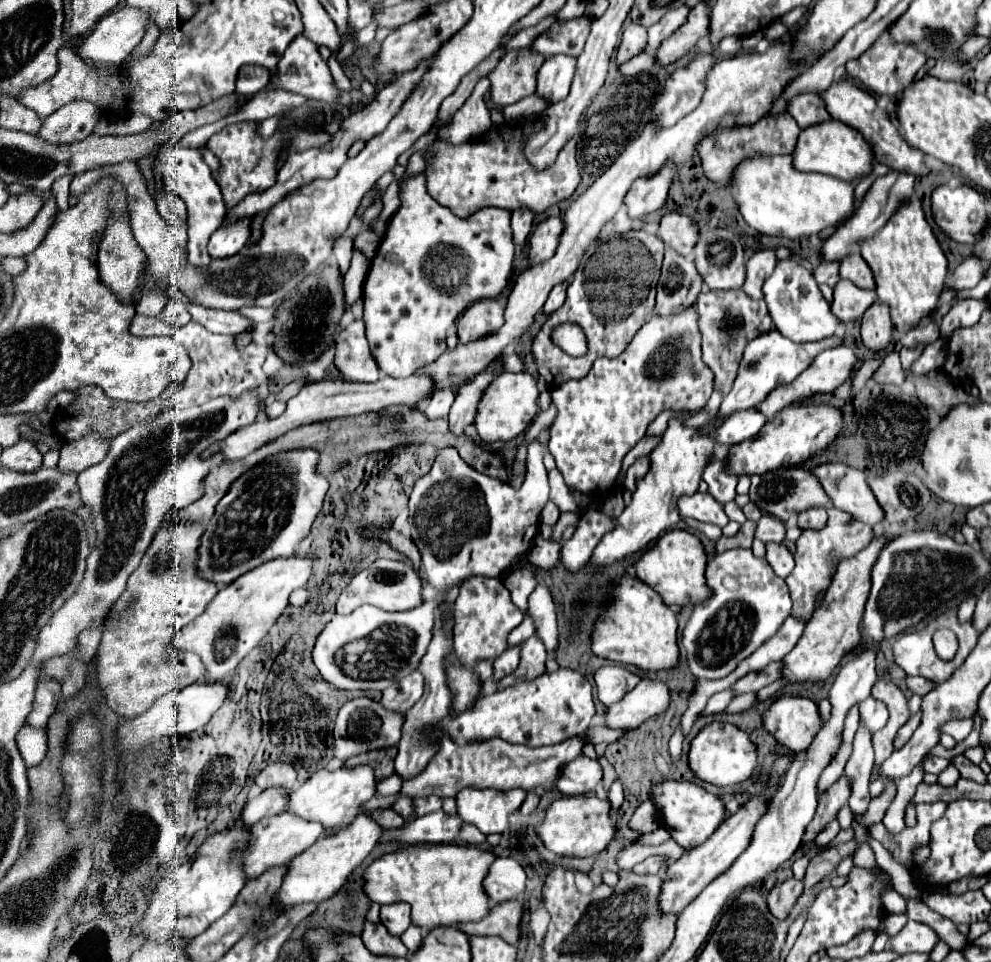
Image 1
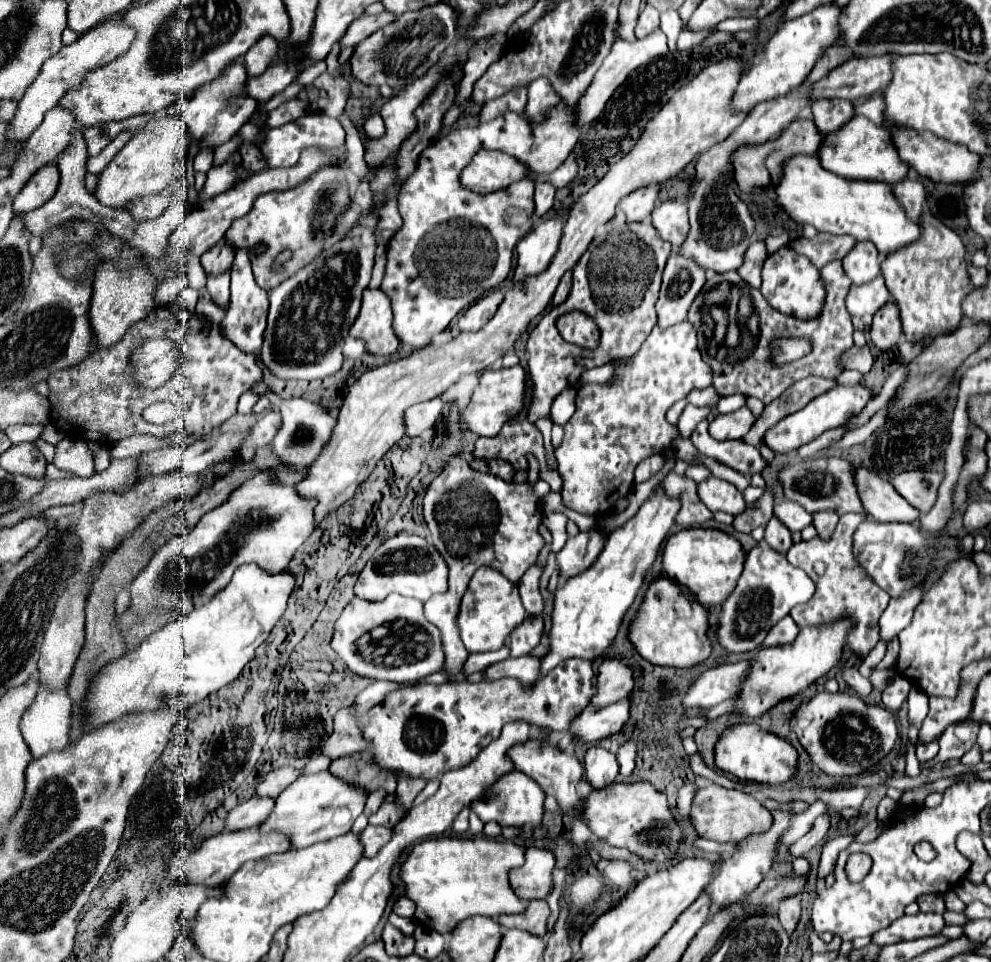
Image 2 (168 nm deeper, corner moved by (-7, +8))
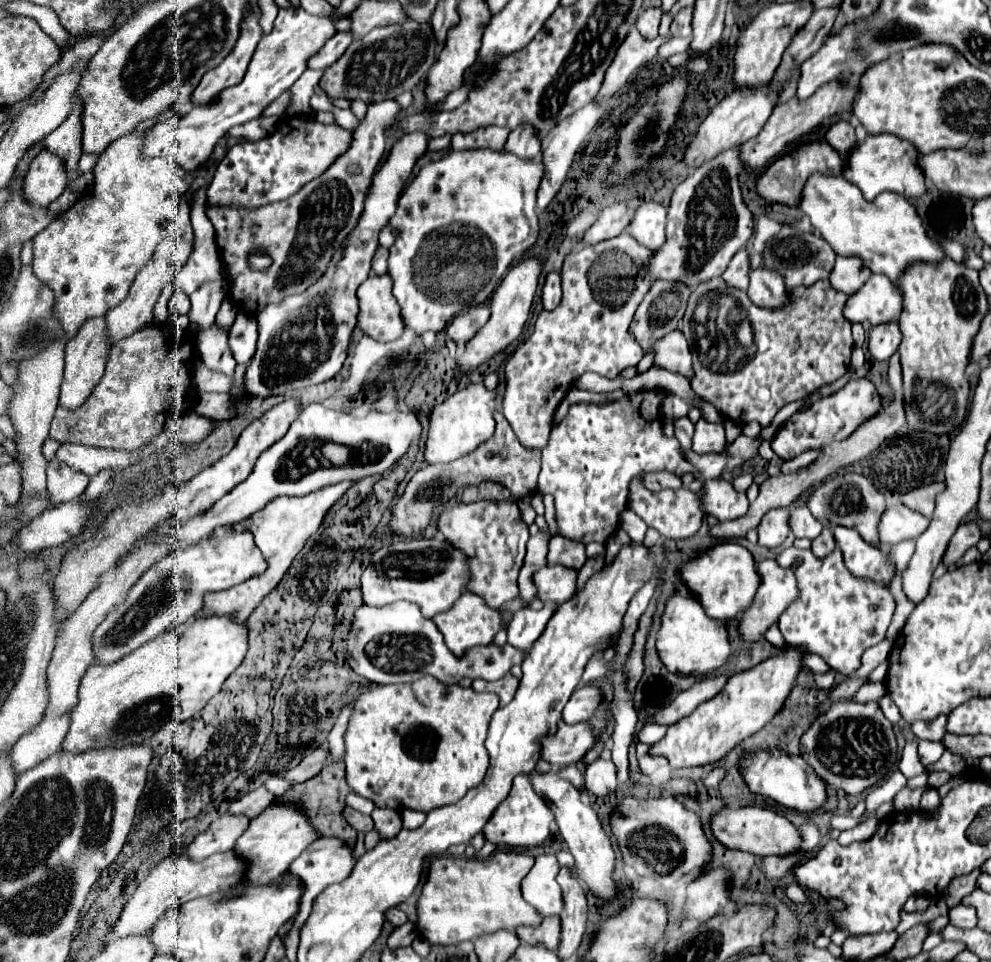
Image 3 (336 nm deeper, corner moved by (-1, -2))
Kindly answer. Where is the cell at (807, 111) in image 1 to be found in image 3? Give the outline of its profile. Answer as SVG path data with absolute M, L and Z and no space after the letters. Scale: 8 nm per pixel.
M835 121L835 123L831 123L831 127L825 133L825 139L843 157L847 157L855 149L855 145L857 145L855 131L853 131L853 127L847 121Z

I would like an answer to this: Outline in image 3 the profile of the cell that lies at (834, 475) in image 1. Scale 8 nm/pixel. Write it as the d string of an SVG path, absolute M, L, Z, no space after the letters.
M903 503L889 505L879 521L881 543L885 547L889 547L889 545L897 545L905 539L917 539L929 527L929 523L931 523L931 519L915 513L913 509L905 507Z

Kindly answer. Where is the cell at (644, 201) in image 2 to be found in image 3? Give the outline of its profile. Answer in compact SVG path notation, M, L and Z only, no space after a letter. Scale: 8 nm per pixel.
M625 203L609 205L609 207L601 209L597 221L585 231L581 243L583 245L593 245L593 243L617 237L619 233L623 233L627 229L629 223L631 223L631 213L627 211Z

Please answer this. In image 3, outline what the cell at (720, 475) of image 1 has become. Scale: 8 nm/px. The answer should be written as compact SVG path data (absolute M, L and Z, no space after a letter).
M677 417L673 421L673 425L675 425L675 437L681 443L681 447L691 449L691 439L693 439L693 431L695 431L695 425L691 423L691 419L689 417Z

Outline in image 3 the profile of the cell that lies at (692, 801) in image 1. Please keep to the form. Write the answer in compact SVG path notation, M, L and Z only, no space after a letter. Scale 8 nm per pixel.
M727 807L713 815L711 829L715 837L721 841L721 845L725 845L727 849L739 849L739 851L747 851L759 857L767 857L767 855L787 857L801 851L799 829L791 821L787 821L783 815L769 809L761 809L761 807L745 807L737 811Z

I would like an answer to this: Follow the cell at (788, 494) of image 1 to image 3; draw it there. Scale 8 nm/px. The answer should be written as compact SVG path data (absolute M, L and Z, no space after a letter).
M839 473L829 477L827 481L823 481L821 485L815 487L815 491L809 497L807 507L811 509L811 513L823 523L823 525L843 525L843 527L851 527L857 529L857 533L871 545L881 545L879 541L879 515L883 515L885 511L885 497L873 487L873 483L857 473Z

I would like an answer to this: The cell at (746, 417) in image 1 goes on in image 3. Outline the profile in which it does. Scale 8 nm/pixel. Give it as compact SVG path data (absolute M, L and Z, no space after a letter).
M699 419L695 423L693 447L695 453L721 453L725 449L725 431L721 423L709 423Z

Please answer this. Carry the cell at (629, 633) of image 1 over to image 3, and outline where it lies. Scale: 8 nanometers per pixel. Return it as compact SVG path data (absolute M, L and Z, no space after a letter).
M677 593L667 601L667 609L661 619L661 629L657 633L657 651L671 673L709 675L721 665L725 665L731 655L727 623L711 619L703 611L703 605L697 597L689 593Z

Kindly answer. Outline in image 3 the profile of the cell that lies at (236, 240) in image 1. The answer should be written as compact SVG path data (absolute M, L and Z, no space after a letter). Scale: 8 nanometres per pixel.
M215 281L215 283L205 283L191 295L191 311L189 311L189 321L191 329L195 333L203 331L203 327L209 327L215 323L215 315L221 307L221 301L225 299L225 283Z

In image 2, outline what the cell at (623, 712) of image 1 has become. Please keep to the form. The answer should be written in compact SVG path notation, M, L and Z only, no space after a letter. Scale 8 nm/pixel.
M631 699L617 701L607 707L589 705L573 723L571 731L579 741L597 743L605 737L611 737L623 729L631 715Z

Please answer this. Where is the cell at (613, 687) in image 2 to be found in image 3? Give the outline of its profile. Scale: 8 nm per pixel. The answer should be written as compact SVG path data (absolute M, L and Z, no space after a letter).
M583 685L575 689L571 699L567 701L567 707L563 709L563 721L571 725L587 721L601 701L603 701L603 693L593 685Z

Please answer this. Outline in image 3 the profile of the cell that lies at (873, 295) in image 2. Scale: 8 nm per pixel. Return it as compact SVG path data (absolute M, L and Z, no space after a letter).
M871 275L869 281L853 295L849 295L843 315L851 323L873 327L889 323L899 317L903 309L903 295L887 275Z

